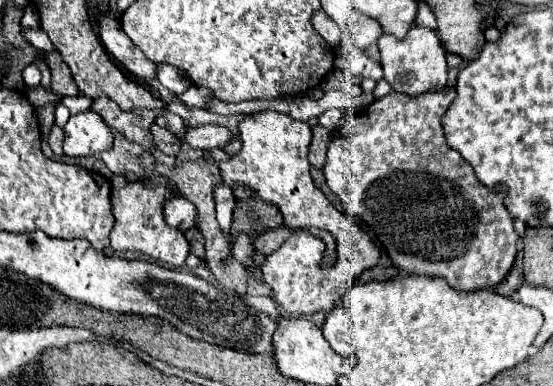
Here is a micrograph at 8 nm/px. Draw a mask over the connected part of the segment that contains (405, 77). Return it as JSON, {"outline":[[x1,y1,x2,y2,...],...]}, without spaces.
{"outline":[[414,22,410,24,410,30,402,40,390,34,380,36,378,48,380,48,380,64,384,68,384,78,392,86,392,90,412,96,446,86,446,50,442,48,434,30]]}

